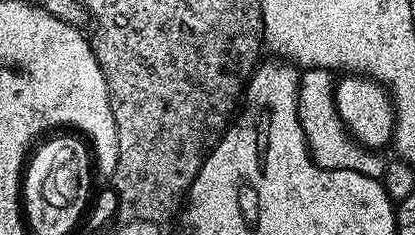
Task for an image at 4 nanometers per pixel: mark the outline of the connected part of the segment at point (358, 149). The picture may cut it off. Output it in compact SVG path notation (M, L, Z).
M308 67L300 73L299 88L298 88L298 119L301 122L302 131L305 132L307 147L310 149L311 158L319 167L326 170L335 171L355 171L370 178L382 179L384 168L386 166L386 157L382 157L380 151L360 145L354 139L351 139L347 131L347 127L340 119L340 114L336 110L335 102L335 84L336 75L329 70L319 67Z

